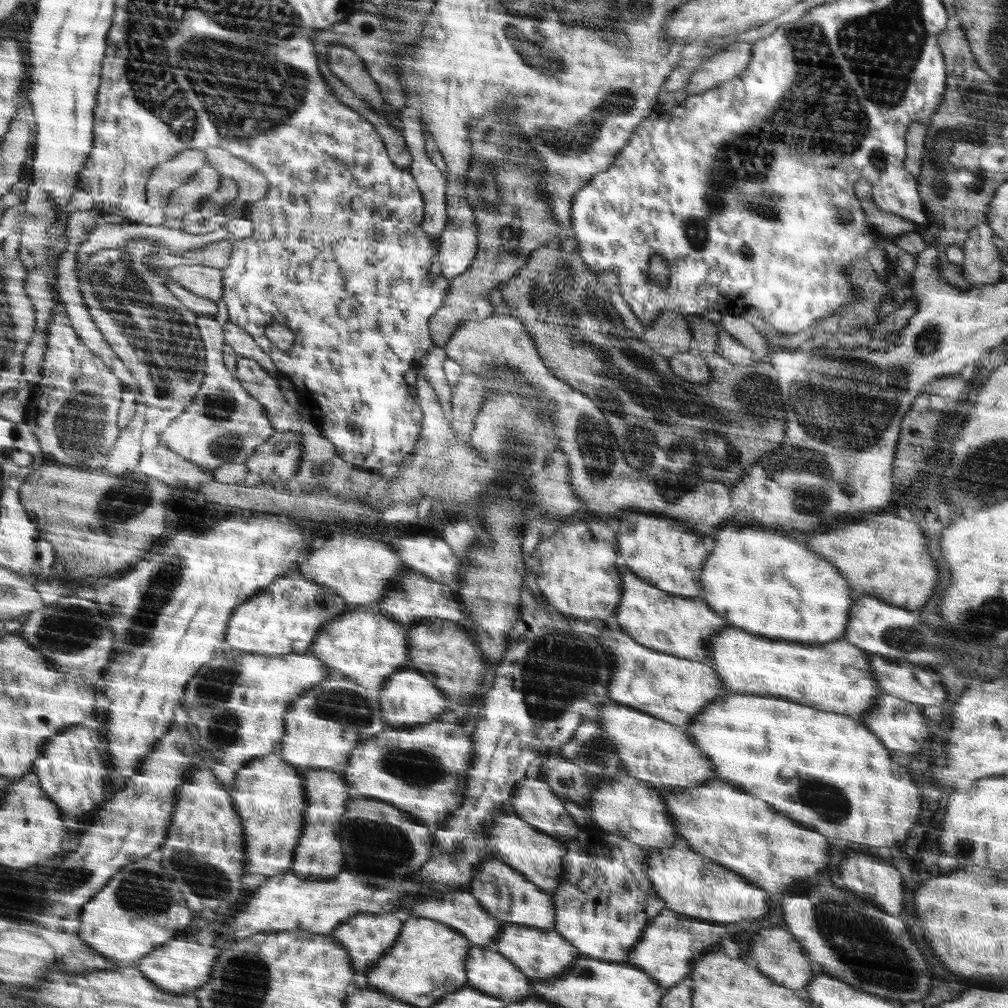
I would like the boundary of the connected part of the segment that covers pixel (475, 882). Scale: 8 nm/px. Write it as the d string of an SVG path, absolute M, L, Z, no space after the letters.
M486 857L477 866L477 873L469 882L468 891L477 897L494 919L505 923L550 929L556 925L557 908L552 895L541 890L536 883L525 878L521 871L514 870L500 859Z

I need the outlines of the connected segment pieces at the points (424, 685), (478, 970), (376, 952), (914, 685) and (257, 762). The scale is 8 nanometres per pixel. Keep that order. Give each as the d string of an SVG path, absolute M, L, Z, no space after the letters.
M402 668L398 672L390 675L388 682L376 692L376 695L378 702L380 702L381 713L385 722L392 728L403 728L435 721L436 719L439 719L444 712L448 713L452 711L452 706L451 710L448 710L448 706L446 706L446 702L444 702L444 696L442 696L442 693L444 692L442 692L437 686L434 686L434 683L430 682L424 674L420 674L414 669Z
M472 945L465 958L468 986L516 1002L534 996L531 979L505 955L486 945Z
M358 913L345 923L337 926L329 935L336 938L337 942L340 942L348 950L350 958L354 958L352 960L354 970L366 972L376 958L380 960L384 956L384 952L389 952L390 948L393 948L402 928L404 928L404 917L394 913Z
M870 654L869 665L886 694L922 706L940 706L946 700L946 690L938 680L930 680L930 676L936 676L930 668L877 654Z
M279 751L259 757L242 767L232 788L238 812L241 814L245 830L245 874L263 874L273 877L278 872L289 872L292 866L295 848L297 847L304 826L304 809L306 801L305 784L302 781L304 770L288 764Z

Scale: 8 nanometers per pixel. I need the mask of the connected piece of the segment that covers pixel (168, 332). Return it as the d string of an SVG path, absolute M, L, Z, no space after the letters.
M144 239L122 249L97 252L88 264L79 260L80 292L84 292L88 308L106 338L140 380L150 404L156 404L154 396L158 396L164 404L172 400L172 404L190 406L206 378L206 344L198 328L199 314L188 310L170 292L171 270L187 262L225 269L230 266L234 245L226 240L189 254L164 254L162 248Z

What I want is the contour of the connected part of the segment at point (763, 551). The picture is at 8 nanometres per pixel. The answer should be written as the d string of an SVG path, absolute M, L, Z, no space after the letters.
M722 528L712 542L713 549L701 574L702 587L705 588L701 590L701 598L710 610L716 611L732 627L766 638L788 638L790 642L808 644L844 638L852 608L849 580L828 559L792 538L754 528Z

